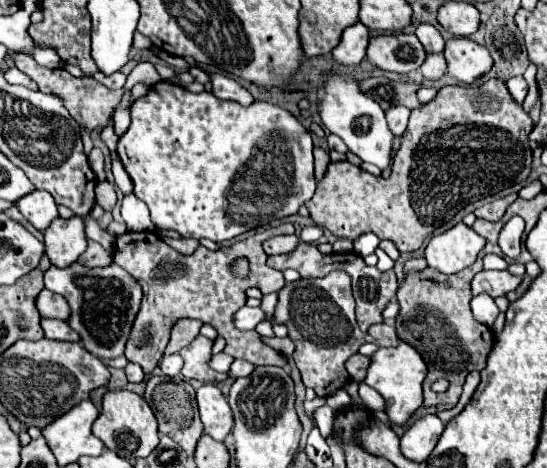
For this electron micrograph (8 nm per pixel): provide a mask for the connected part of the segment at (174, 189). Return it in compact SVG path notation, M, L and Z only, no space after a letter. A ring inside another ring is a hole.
M171 82L155 84L133 104L131 126L119 138L119 156L135 184L135 196L149 206L156 228L174 230L183 238L225 242L271 220L297 214L315 194L311 132L293 114L269 102L253 102L245 108L237 102L219 100L209 92L191 94ZM259 152L265 156L273 152L273 162L253 168Z

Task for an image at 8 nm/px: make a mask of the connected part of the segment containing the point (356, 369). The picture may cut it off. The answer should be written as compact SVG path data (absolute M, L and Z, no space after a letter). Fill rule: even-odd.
M353 354L353 356L347 360L347 364L345 364L349 376L351 376L355 382L363 382L363 380L365 380L367 366L369 366L369 358L367 358L367 356L361 356L361 354Z

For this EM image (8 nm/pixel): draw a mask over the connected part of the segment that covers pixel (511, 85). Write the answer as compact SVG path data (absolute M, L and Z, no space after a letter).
M515 76L515 78L509 78L507 80L507 88L509 88L509 92L511 92L511 96L515 98L515 102L523 102L525 100L525 96L527 96L527 82L525 82L525 78L523 76Z

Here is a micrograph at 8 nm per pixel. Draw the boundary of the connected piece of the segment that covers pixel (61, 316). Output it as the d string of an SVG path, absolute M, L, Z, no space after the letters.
M43 290L37 296L37 308L43 318L57 318L57 320L69 320L69 304L59 294L53 294L49 290Z

